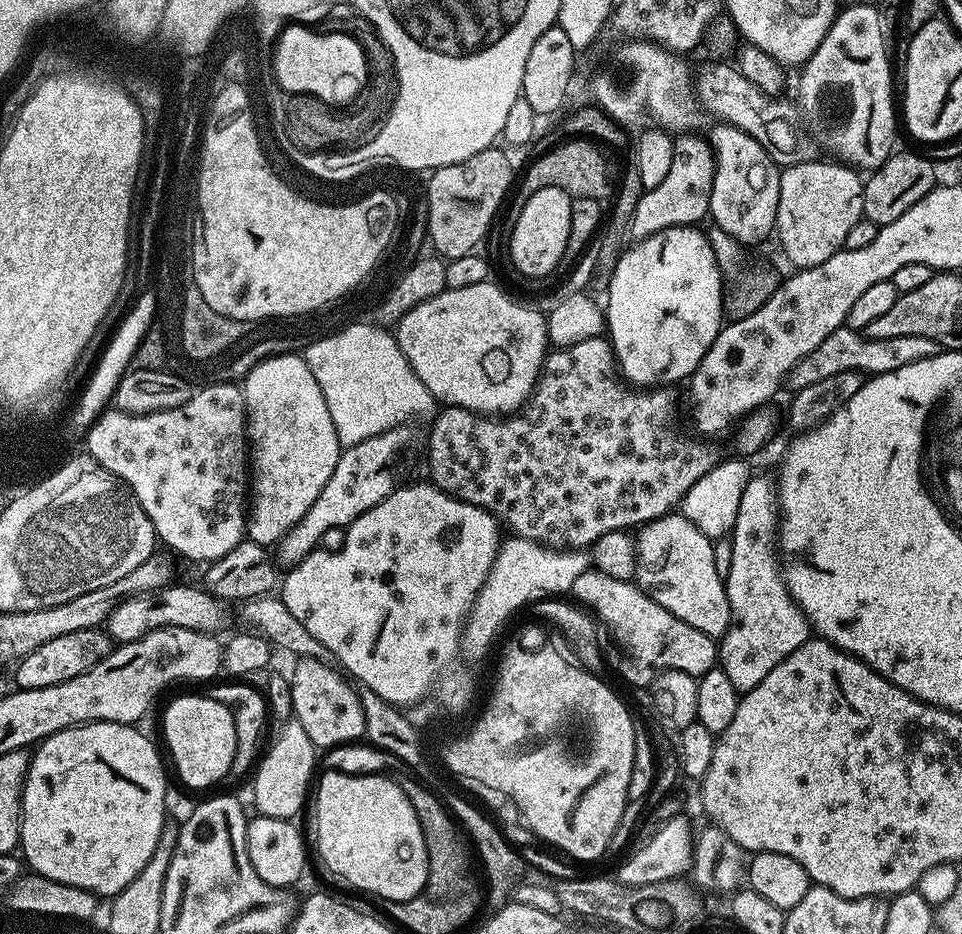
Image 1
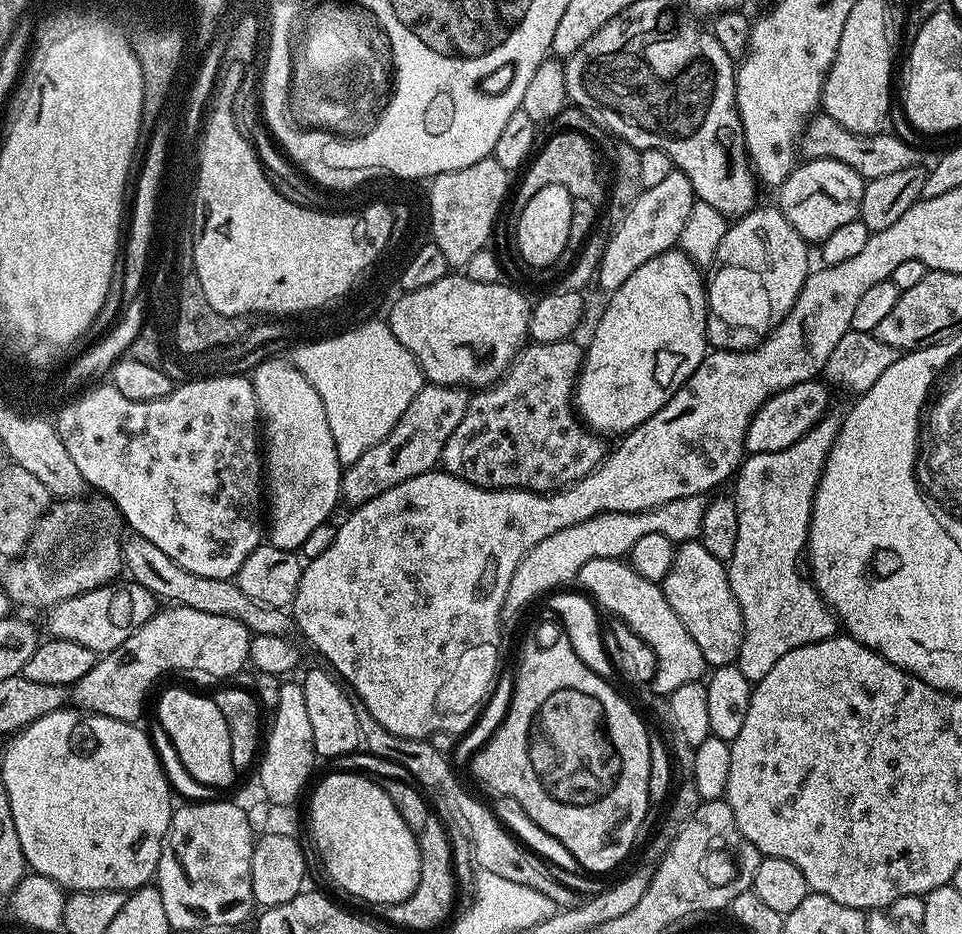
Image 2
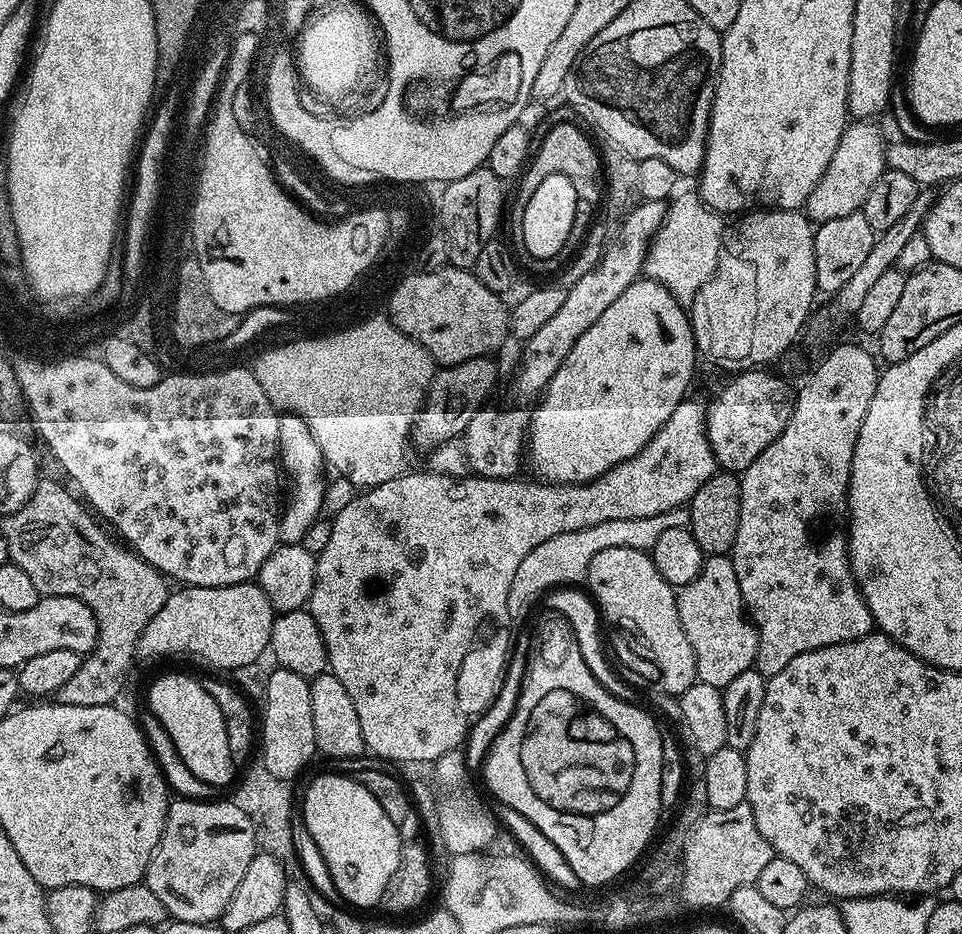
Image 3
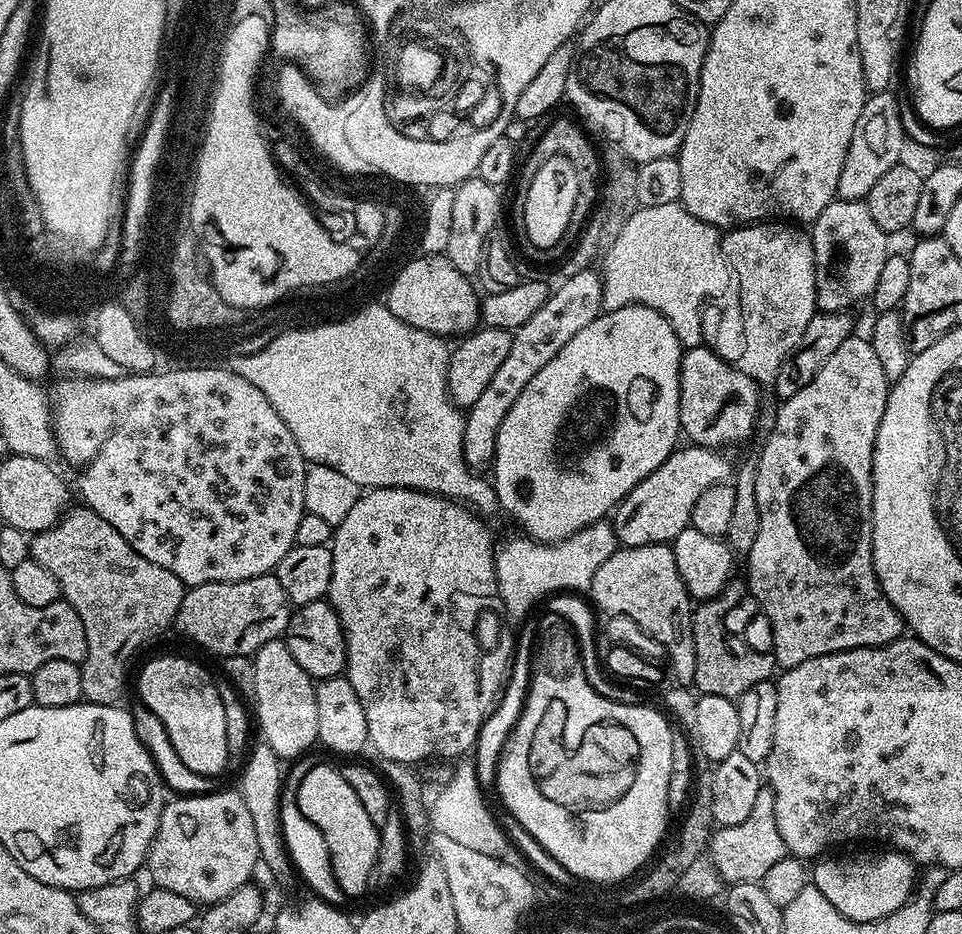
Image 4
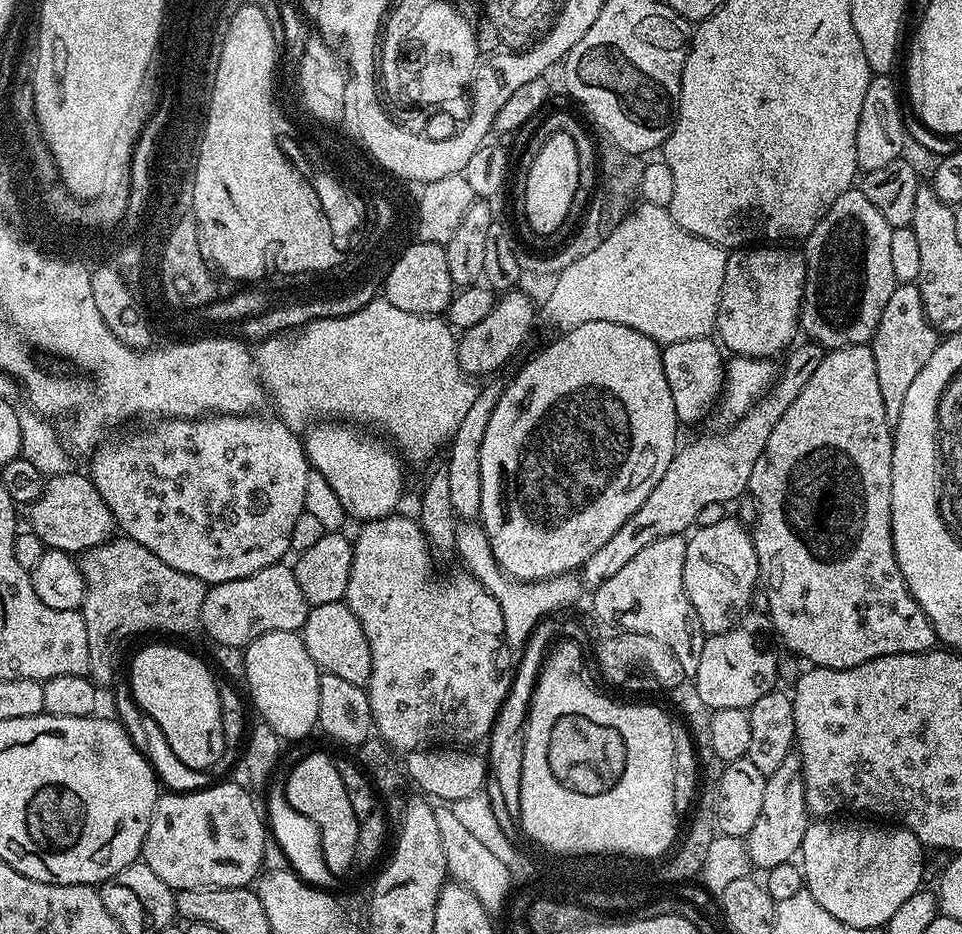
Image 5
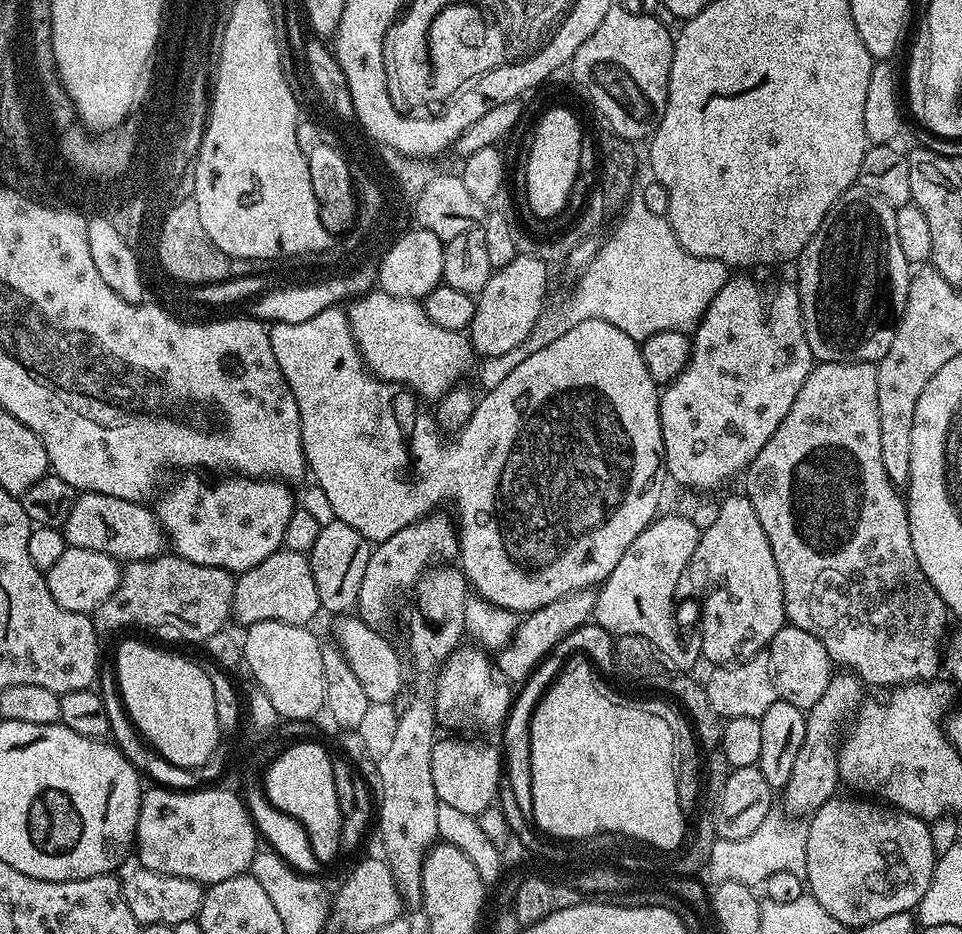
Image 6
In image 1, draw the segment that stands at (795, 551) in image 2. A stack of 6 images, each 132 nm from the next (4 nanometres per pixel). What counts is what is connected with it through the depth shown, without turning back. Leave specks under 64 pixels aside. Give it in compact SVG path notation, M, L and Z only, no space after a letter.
M753 475L742 490L738 518L730 533L733 553L730 574L724 589L730 602L732 621L718 644L718 667L730 678L737 692L754 690L778 662L798 650L810 638L810 625L796 599L788 593L785 573L780 573L776 557L778 529L782 509L778 503L778 488L768 476Z

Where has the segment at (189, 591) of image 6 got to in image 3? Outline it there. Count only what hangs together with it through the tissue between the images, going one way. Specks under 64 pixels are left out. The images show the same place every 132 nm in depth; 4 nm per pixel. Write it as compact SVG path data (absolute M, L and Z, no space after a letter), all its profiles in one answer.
M48 478L41 479L30 502L26 502L26 506L22 506L22 510L18 510L14 515L3 517L2 535L6 538L9 561L22 566L23 572L34 581L34 587L40 591L41 597L69 596L86 602L100 627L96 644L91 652L81 659L74 678L70 678L70 682L66 682L66 686L56 692L55 699L70 706L115 705L119 701L116 699L119 698L120 691L124 688L124 679L132 668L132 659L137 659L142 630L168 601L170 584L157 568L147 564L115 535L108 536L109 529L75 495L73 496L62 485L55 484Z

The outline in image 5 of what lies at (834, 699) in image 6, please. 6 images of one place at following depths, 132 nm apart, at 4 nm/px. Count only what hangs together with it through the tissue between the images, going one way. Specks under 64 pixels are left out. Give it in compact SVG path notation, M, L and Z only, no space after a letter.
M793 754L784 761L774 774L766 777L766 791L762 797L762 811L758 814L758 822L750 830L746 838L749 861L761 870L767 870L787 864L799 853L802 838L810 823L810 813L806 806L806 790L804 789L804 768L800 764L799 755Z

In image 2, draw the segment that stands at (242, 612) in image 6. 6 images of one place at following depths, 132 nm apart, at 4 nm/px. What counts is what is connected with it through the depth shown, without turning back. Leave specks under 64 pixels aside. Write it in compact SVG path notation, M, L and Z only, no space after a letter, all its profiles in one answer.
M164 606L155 612L140 628L132 629L130 638L122 642L112 652L103 653L97 659L90 674L86 674L74 685L74 704L77 709L97 716L109 716L115 720L129 722L139 721L140 711L144 708L144 699L152 688L152 683L163 672L173 668L176 672L205 672L208 676L232 676L240 672L249 663L253 633L241 620L222 614L206 614L202 610L194 610L183 606Z

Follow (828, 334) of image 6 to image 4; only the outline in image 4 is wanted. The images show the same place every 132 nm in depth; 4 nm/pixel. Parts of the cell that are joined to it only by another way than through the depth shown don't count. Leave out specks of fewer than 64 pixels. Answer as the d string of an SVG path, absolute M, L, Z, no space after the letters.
M835 199L831 204L826 206L826 210L822 210L822 214L818 214L816 220L811 221L810 235L812 238L812 245L814 246L814 262L816 263L816 306L821 312L848 312L852 310L855 304L860 304L867 301L874 294L874 288L878 286L878 278L882 274L882 266L886 266L886 258L890 254L888 248L888 240L890 240L889 233L880 229L878 222L874 222L873 216L870 214L867 203L864 200L842 200Z

